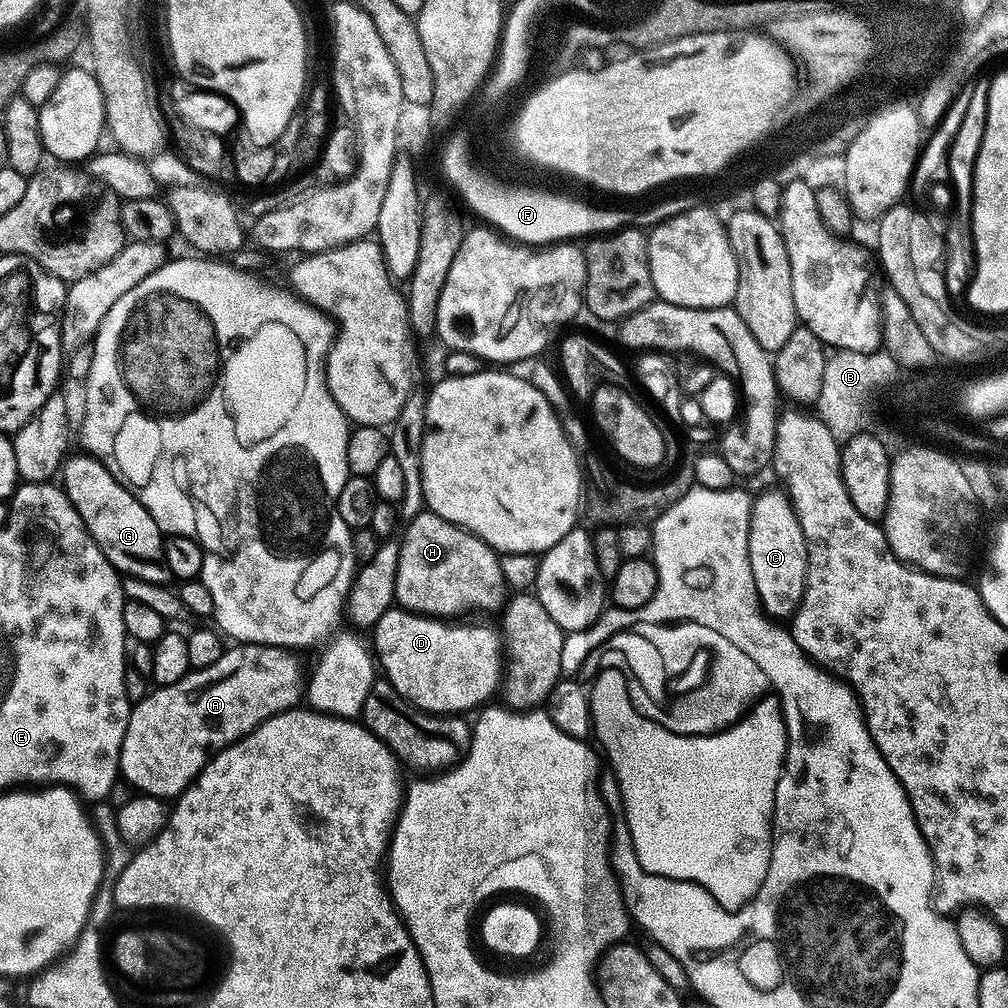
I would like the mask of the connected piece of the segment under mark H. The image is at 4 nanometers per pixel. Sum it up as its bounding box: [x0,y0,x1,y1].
[396,511,506,618]

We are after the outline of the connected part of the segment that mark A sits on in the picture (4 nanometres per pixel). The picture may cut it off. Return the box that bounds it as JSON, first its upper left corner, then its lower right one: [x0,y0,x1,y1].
[120,643,306,796]

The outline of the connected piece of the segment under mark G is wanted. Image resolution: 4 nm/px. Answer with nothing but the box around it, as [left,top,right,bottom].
[62,454,170,584]

